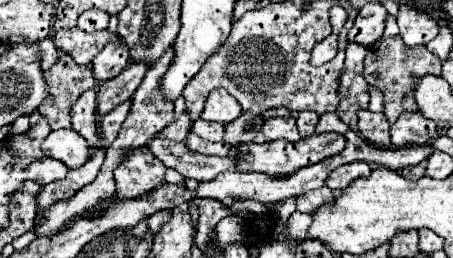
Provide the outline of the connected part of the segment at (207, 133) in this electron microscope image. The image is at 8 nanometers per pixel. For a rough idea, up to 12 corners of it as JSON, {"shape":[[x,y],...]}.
{"shape":[[198,119],[192,133],[208,141],[224,139],[224,123]]}

